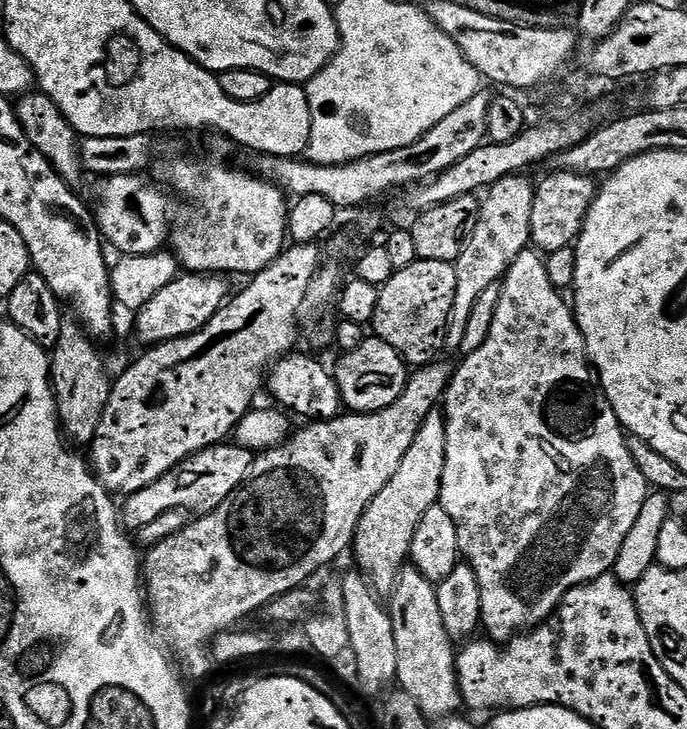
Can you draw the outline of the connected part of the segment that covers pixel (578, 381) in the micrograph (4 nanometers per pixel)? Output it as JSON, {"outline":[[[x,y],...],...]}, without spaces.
{"outline":[[[525,250],[518,254],[503,276],[498,306],[494,310],[492,325],[482,346],[463,357],[460,369],[457,367],[453,371],[448,382],[448,391],[442,397],[442,411],[446,422],[446,466],[442,470],[439,507],[450,514],[458,534],[461,557],[478,576],[478,590],[482,590],[480,622],[483,631],[496,642],[511,642],[517,636],[539,628],[559,609],[566,593],[583,584],[589,584],[594,578],[609,575],[615,569],[618,550],[622,550],[626,534],[630,534],[634,521],[642,511],[642,502],[646,502],[650,495],[650,486],[628,450],[628,440],[620,419],[614,414],[610,402],[594,379],[573,309],[569,301],[560,296],[563,295],[550,282],[541,253]]]}

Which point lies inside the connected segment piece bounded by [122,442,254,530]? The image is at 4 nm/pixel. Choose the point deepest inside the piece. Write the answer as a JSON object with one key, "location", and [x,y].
{"location":[201,483]}

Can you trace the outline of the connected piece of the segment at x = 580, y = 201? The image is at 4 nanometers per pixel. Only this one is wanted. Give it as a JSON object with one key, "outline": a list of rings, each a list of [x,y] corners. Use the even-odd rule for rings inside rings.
{"outline":[[[559,170],[553,171],[553,173],[553,176],[546,177],[541,184],[537,183],[532,194],[531,243],[544,254],[575,245],[576,238],[584,225],[586,214],[596,201],[598,191],[597,181],[593,177]]]}

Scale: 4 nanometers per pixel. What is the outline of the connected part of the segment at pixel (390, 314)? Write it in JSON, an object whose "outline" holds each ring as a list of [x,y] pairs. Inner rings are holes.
{"outline":[[[417,258],[406,270],[393,271],[392,276],[380,288],[378,310],[374,314],[371,327],[376,328],[375,335],[390,346],[394,346],[397,354],[409,366],[423,366],[433,363],[439,352],[445,351],[445,340],[448,332],[448,322],[451,311],[454,310],[455,290],[458,278],[455,277],[455,263],[434,262]]]}

